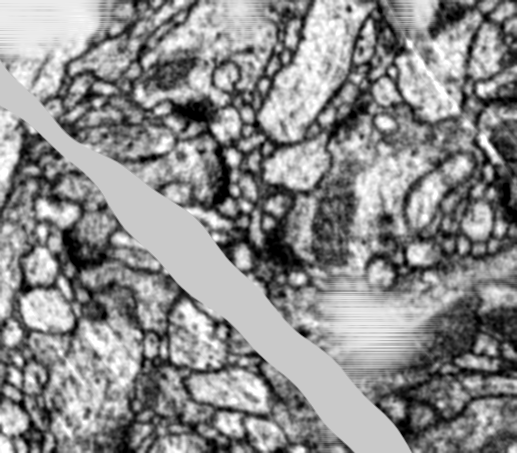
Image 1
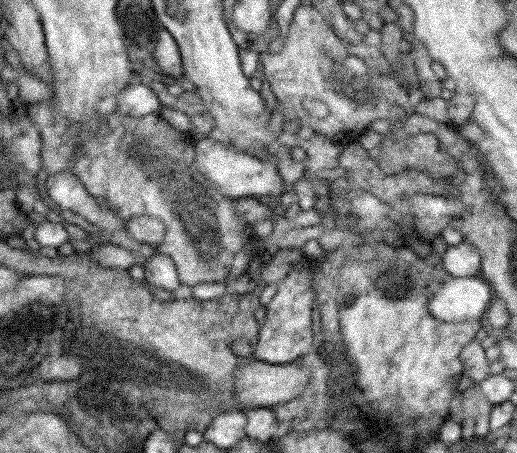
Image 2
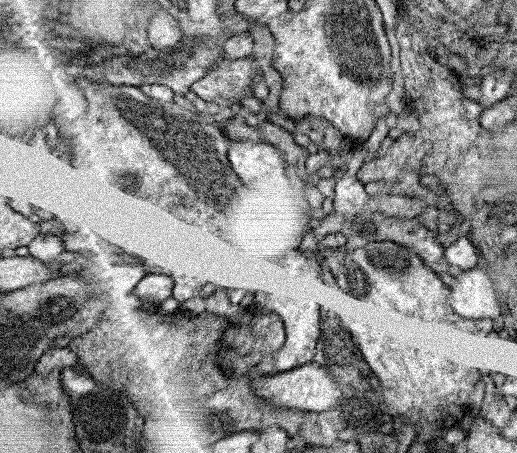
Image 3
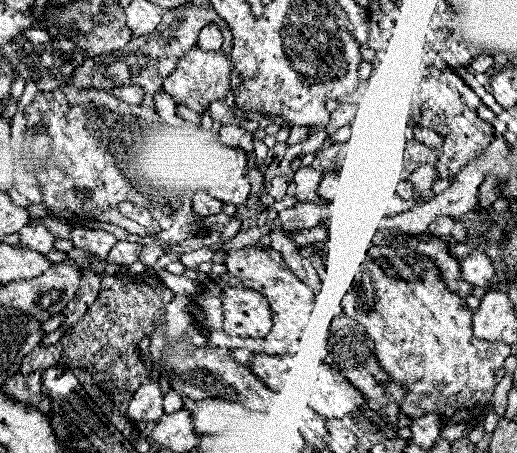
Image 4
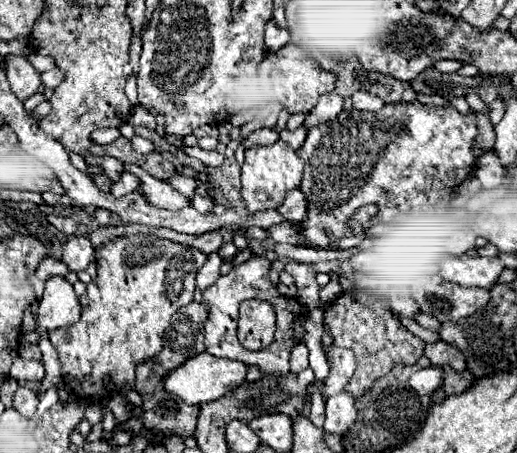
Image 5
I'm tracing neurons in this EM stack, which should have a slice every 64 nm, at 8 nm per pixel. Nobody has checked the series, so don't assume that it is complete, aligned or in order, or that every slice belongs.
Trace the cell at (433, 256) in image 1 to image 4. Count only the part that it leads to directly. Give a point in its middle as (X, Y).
(98, 242)

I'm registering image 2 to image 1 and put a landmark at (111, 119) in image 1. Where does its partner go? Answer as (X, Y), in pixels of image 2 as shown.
(413, 128)

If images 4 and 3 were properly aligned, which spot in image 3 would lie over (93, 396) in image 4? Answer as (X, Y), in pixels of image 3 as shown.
(110, 403)

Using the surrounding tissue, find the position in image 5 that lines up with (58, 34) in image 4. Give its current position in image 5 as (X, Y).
(440, 59)

